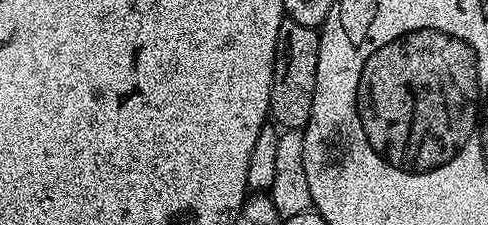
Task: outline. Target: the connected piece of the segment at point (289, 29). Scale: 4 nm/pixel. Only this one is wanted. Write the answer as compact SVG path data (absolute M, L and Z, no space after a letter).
M290 19L283 20L275 44L275 70L269 95L269 117L280 130L302 131L307 128L313 111L313 91L317 87L318 50L319 29L310 29Z

